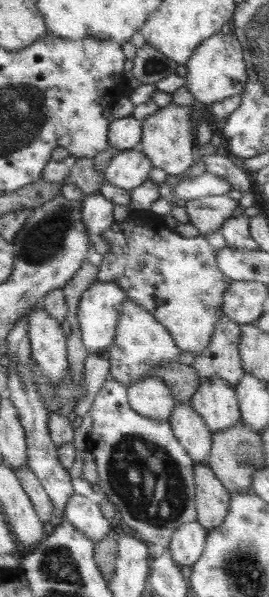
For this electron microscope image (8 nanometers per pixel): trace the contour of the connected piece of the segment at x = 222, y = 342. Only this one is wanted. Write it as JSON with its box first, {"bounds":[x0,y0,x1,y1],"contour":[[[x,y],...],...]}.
{"bounds":[192,316,247,389],"contour":[[[224,316],[216,327],[210,347],[195,356],[192,367],[201,378],[220,377],[228,381],[230,387],[236,389],[244,379],[244,375],[247,375],[240,354],[240,343],[242,343],[241,325]]]}

